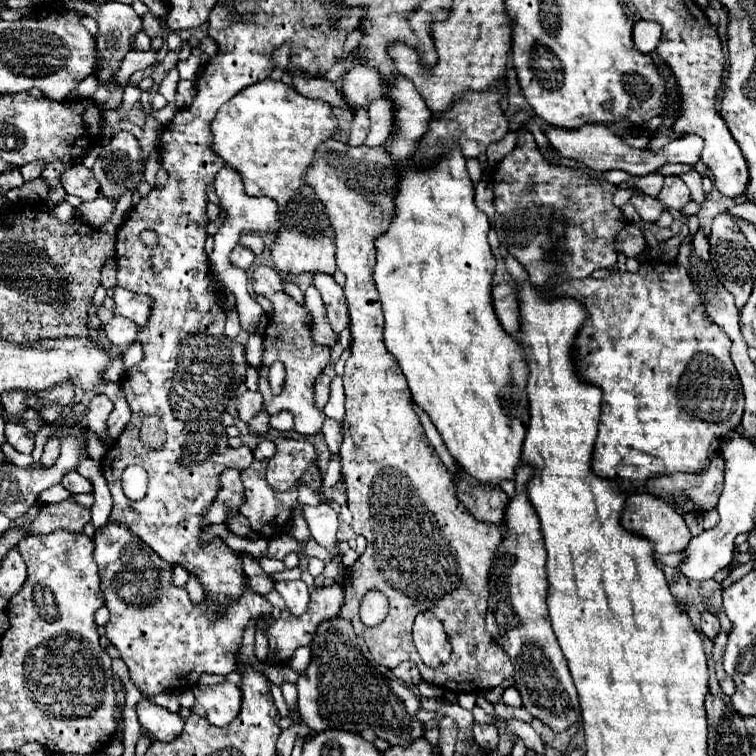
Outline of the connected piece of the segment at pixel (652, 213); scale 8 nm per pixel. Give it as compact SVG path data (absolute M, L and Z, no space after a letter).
M633 195L631 205L641 215L643 221L655 221L663 213L663 205L655 197L649 197L649 195Z

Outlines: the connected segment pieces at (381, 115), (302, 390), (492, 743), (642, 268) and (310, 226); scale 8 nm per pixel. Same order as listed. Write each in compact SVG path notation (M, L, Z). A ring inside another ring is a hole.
M379 97L367 107L369 119L371 119L371 129L367 135L367 147L379 147L385 145L393 131L393 111L391 111L391 101L387 97Z
M259 265L253 271L253 291L259 295L265 295L273 303L273 311L269 315L269 325L263 333L263 363L259 367L259 391L263 391L263 399L267 405L269 415L277 415L281 411L289 411L295 419L295 431L301 435L315 435L321 431L321 425L325 419L321 419L321 411L313 405L313 385L319 373L323 373L327 361L329 361L329 347L317 345L311 337L311 313L307 307L295 303L289 295L283 293L281 287L281 275L269 267ZM273 361L281 361L285 365L285 385L283 391L275 397L271 395L269 383L267 383L267 371Z
M475 723L475 725L473 725L473 733L475 733L475 743L477 743L487 755L491 755L491 753L497 749L499 735L497 735L495 725Z
M647 259L645 263L639 265L639 270L636 273L626 272L623 275L619 275L617 271L611 271L611 275L601 279L601 281L597 281L593 277L571 279L571 281L565 281L563 285L555 287L553 291L549 291L547 297L551 297L551 299L555 299L555 297L571 297L571 299L577 299L587 309L587 319L585 319L585 323L579 329L577 339L575 339L573 365L575 365L577 377L581 381L591 383L591 385L595 385L595 387L599 387L603 391L601 423L599 423L599 435L597 435L595 451L593 451L593 459L591 459L591 469L597 475L605 477L605 479L615 479L619 489L625 491L625 493L641 491L649 479L659 477L659 475L701 473L707 467L705 463L707 463L709 455L719 449L721 439L727 435L727 429L735 429L735 427L741 425L741 417L743 417L743 389L741 389L741 385L737 381L735 365L731 365L731 357L729 357L731 339L715 323L711 323L707 319L705 305L703 305L701 297L695 293L693 281L689 279L687 271L683 267L679 267L679 265L669 265L669 263L659 262L656 259Z
M265 79L259 83L253 83L239 91L231 101L227 101L219 113L215 115L211 123L211 133L213 133L213 143L211 149L215 155L219 155L227 167L235 169L241 175L243 187L247 195L267 195L279 203L281 211L281 221L283 229L275 239L275 245L271 249L271 263L279 273L287 275L299 275L299 273L329 273L333 275L337 265L335 265L335 243L333 235L329 233L329 223L323 211L323 205L319 203L317 195L313 189L309 189L303 181L301 175L307 171L307 165L313 161L315 147L329 137L333 137L337 129L337 119L331 113L331 107L325 101L319 99L307 99L299 95L293 87Z

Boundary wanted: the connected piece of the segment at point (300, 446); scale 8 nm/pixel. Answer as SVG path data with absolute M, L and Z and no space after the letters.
M277 439L275 445L277 455L269 459L267 483L275 491L287 491L299 481L311 463L317 463L317 453L315 447L303 439Z

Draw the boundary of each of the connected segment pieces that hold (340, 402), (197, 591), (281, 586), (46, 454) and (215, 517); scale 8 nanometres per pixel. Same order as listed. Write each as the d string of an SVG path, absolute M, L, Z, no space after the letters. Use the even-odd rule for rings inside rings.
M335 377L331 381L331 397L323 409L323 413L335 421L343 421L345 417L345 395L343 395L343 381L341 377Z
M191 575L191 577L189 577L187 591L189 591L189 597L194 605L198 604L203 599L203 587L201 587L201 583L197 581L197 577L195 577L195 575Z
M297 579L297 581L281 581L281 583L275 585L275 589L287 601L287 609L293 615L301 615L307 609L309 589L307 589L307 585L301 579Z
M49 439L41 455L41 467L49 469L51 465L55 465L57 457L59 457L59 439Z
M215 501L209 509L209 513L205 515L205 523L223 523L227 517L229 517L229 509L223 503Z

